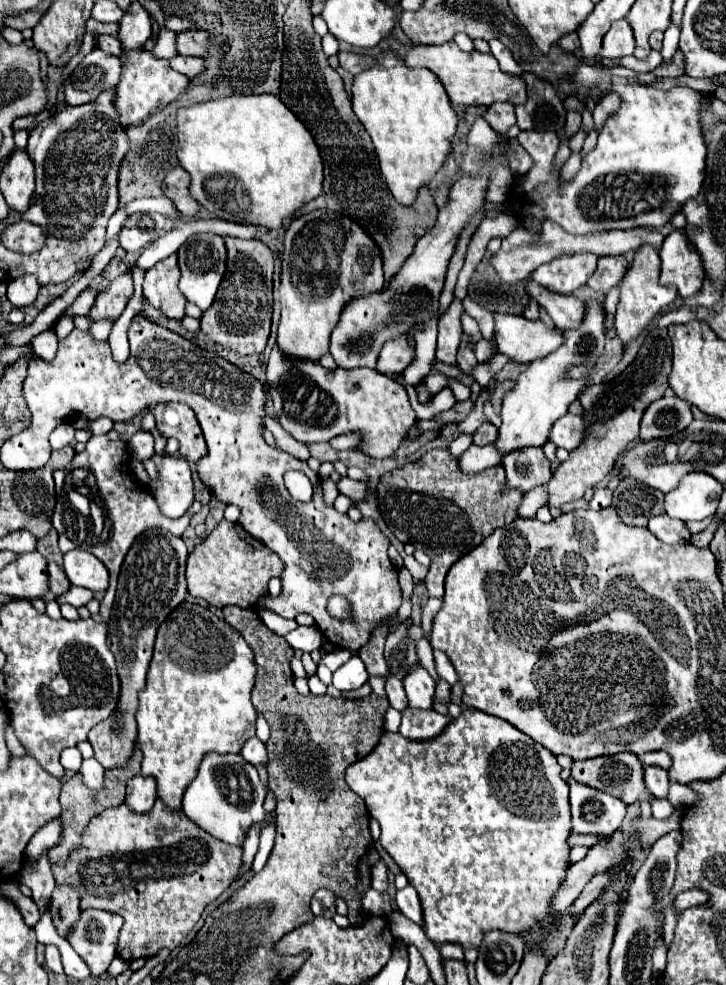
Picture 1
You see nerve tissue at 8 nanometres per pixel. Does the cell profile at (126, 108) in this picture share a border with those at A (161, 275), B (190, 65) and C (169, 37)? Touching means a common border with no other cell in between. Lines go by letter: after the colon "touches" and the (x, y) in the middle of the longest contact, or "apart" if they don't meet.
A: apart
B: touches (177, 71)
C: touches (158, 58)

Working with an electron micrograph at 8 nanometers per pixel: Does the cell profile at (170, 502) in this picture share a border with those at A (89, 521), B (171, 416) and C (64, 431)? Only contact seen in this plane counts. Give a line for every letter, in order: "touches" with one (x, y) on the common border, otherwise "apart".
A: touches (158, 505)
B: touches (185, 458)
C: apart

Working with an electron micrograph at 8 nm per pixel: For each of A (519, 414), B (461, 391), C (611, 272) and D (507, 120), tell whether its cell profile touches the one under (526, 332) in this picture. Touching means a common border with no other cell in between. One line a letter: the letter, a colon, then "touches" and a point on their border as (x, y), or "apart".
A: touches (550, 351)
B: apart
C: apart
D: apart

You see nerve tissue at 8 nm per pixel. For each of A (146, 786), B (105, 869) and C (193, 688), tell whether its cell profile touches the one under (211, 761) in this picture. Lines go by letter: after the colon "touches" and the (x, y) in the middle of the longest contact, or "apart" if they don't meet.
A: apart
B: touches (208, 831)
C: touches (199, 766)

